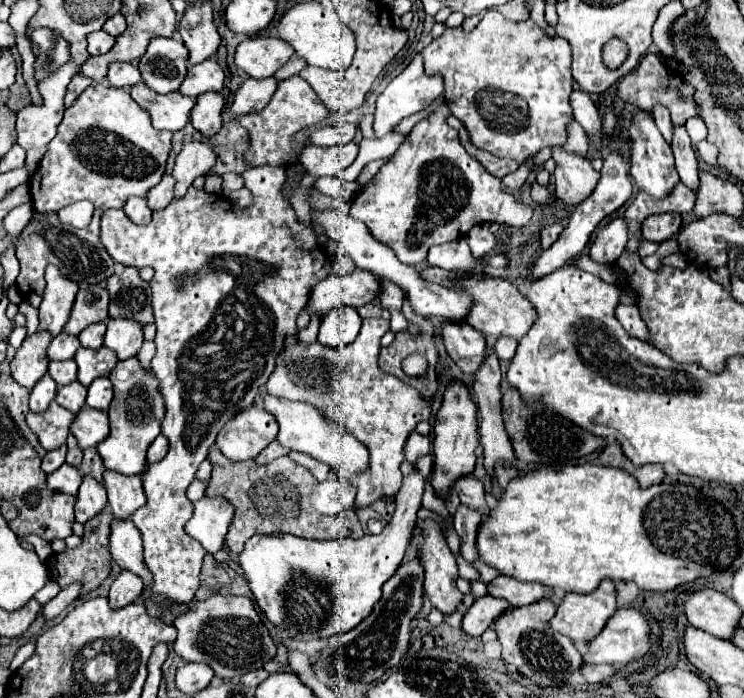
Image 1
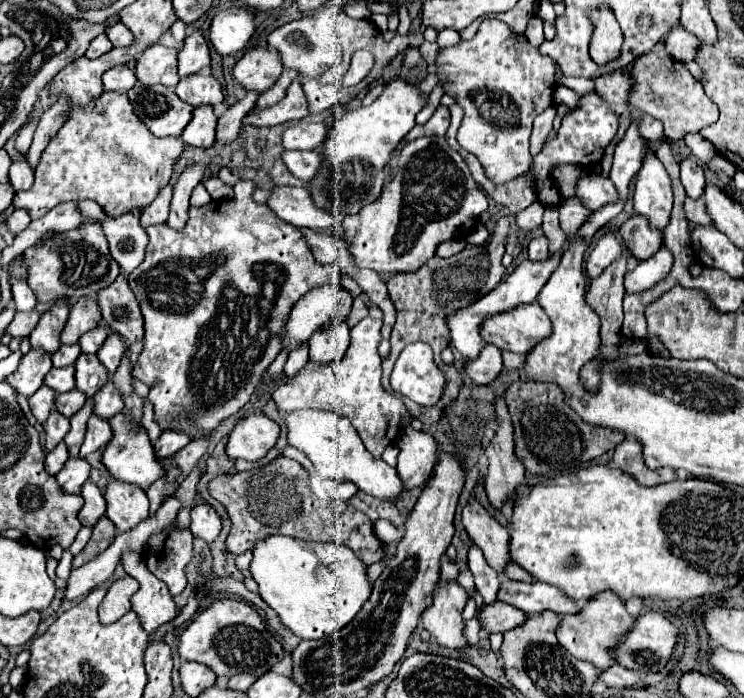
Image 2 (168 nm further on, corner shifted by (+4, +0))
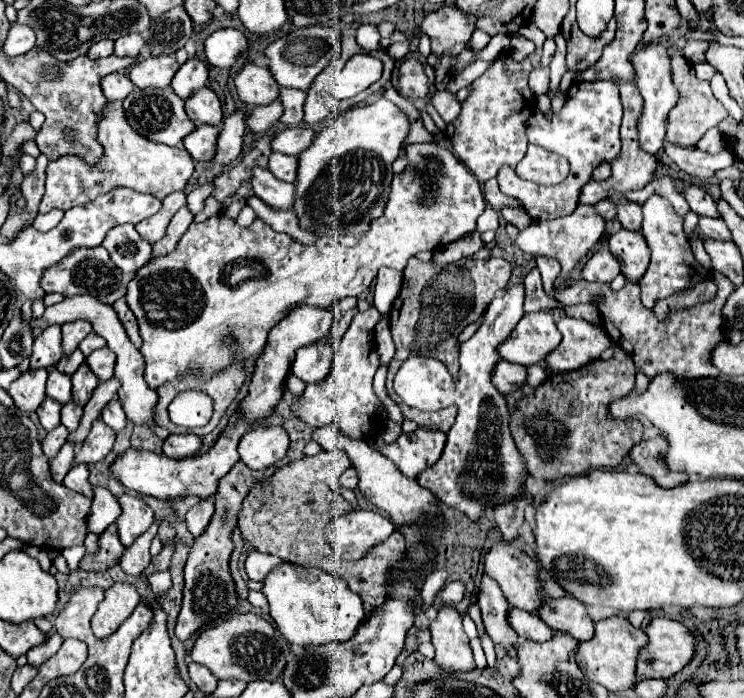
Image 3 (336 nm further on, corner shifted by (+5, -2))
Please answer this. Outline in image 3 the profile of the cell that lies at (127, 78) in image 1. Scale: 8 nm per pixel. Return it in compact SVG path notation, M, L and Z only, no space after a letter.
M113 72L101 80L101 90L109 102L125 100L133 92L135 84L129 80L125 72Z

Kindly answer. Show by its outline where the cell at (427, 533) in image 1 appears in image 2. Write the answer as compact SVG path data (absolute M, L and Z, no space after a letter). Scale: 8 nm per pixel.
M438 580L432 604L422 614L422 626L432 634L432 638L446 648L466 646L462 628L464 620L460 616L468 600L466 590L454 580Z

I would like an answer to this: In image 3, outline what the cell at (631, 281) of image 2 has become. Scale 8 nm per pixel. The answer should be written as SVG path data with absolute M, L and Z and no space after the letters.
M651 196L645 204L643 204L643 228L641 234L645 236L649 250L651 250L651 264L645 272L645 276L641 278L641 302L645 308L653 308L657 300L669 298L677 292L689 290L693 288L697 282L705 280L709 270L703 268L689 246L687 234L683 230L683 218L675 214L673 206L663 200L661 196Z

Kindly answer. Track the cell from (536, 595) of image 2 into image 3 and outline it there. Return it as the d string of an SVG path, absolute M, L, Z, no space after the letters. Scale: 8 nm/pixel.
M565 596L559 600L549 598L549 604L545 604L545 612L541 612L541 618L555 632L569 634L579 642L591 640L595 634L593 620L589 618L585 604L573 596Z

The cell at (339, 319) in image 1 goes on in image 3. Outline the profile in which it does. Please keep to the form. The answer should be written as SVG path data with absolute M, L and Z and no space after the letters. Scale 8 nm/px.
M315 342L297 352L291 372L305 384L321 382L329 374L331 358L333 358L333 348L329 344Z

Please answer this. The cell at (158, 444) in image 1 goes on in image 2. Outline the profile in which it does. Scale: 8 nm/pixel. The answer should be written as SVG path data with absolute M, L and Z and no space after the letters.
M176 430L162 432L160 438L154 442L156 458L162 460L162 458L166 458L166 456L172 456L172 454L176 454L180 448L184 448L186 444L188 444L188 434L176 432Z

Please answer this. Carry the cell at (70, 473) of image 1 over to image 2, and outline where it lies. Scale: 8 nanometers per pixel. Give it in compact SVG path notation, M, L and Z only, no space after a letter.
M70 458L64 464L64 468L56 474L56 480L62 486L62 490L70 494L80 494L80 488L88 480L88 474L90 474L90 464L86 460Z

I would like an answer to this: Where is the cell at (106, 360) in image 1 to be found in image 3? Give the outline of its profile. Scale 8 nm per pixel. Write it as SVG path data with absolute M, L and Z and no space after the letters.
M83 362L79 366L79 370L71 376L71 380L73 380L73 402L79 406L85 406L89 402L93 390L99 384L97 376L93 376L93 372L89 372L89 366Z

